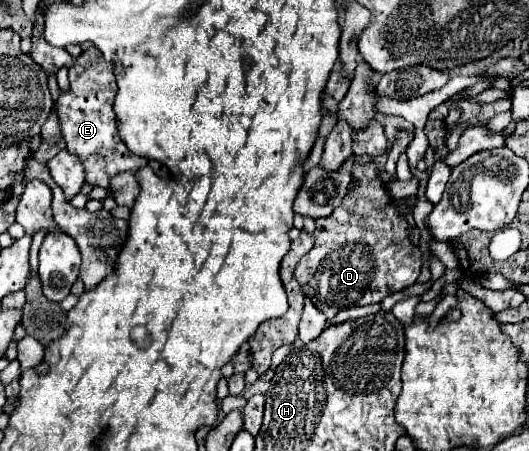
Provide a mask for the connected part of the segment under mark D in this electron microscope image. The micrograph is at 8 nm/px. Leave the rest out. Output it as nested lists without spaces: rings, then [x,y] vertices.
[[[355,156],[355,164],[351,170],[351,186],[341,206],[327,218],[315,220],[315,246],[307,252],[295,268],[295,280],[301,284],[303,294],[313,300],[315,308],[321,310],[329,320],[337,316],[343,308],[379,304],[385,296],[399,292],[411,284],[415,284],[421,272],[421,250],[413,246],[407,238],[407,220],[399,212],[397,202],[387,196],[387,188],[379,176],[379,168],[371,160],[371,156]]]

